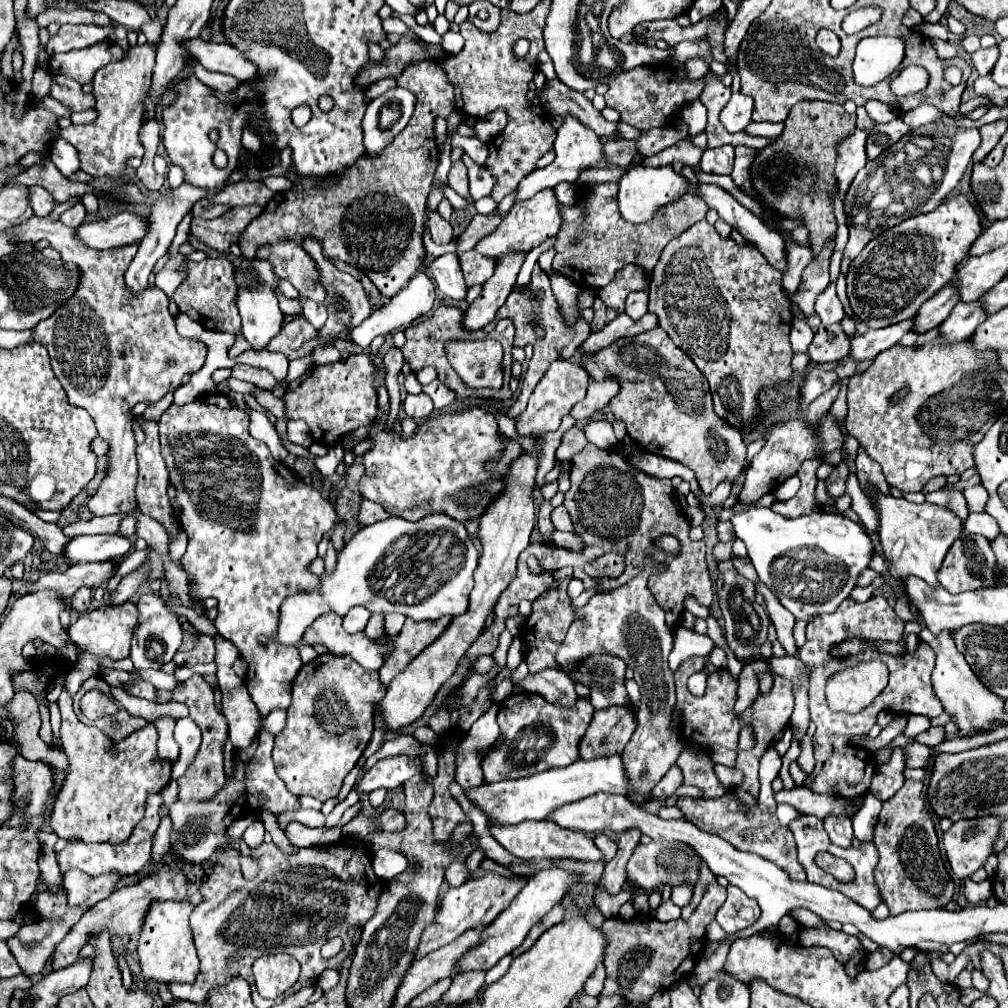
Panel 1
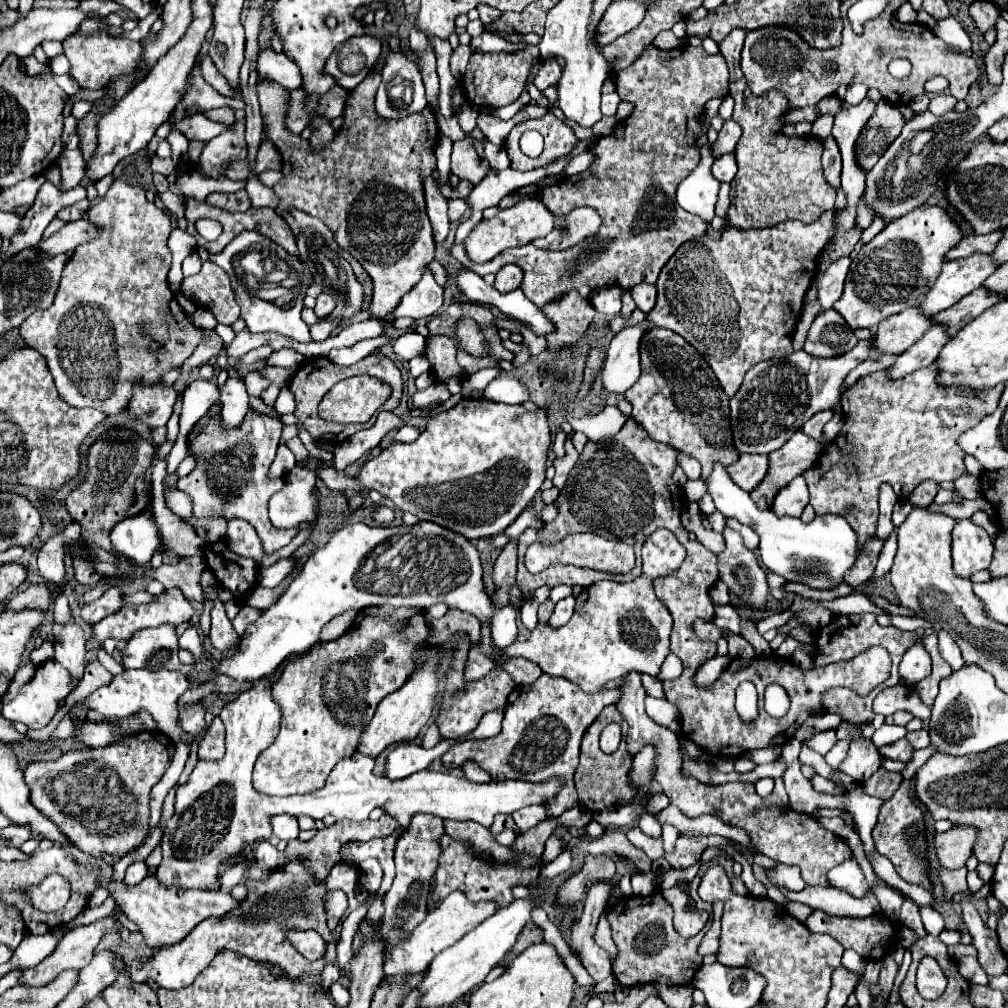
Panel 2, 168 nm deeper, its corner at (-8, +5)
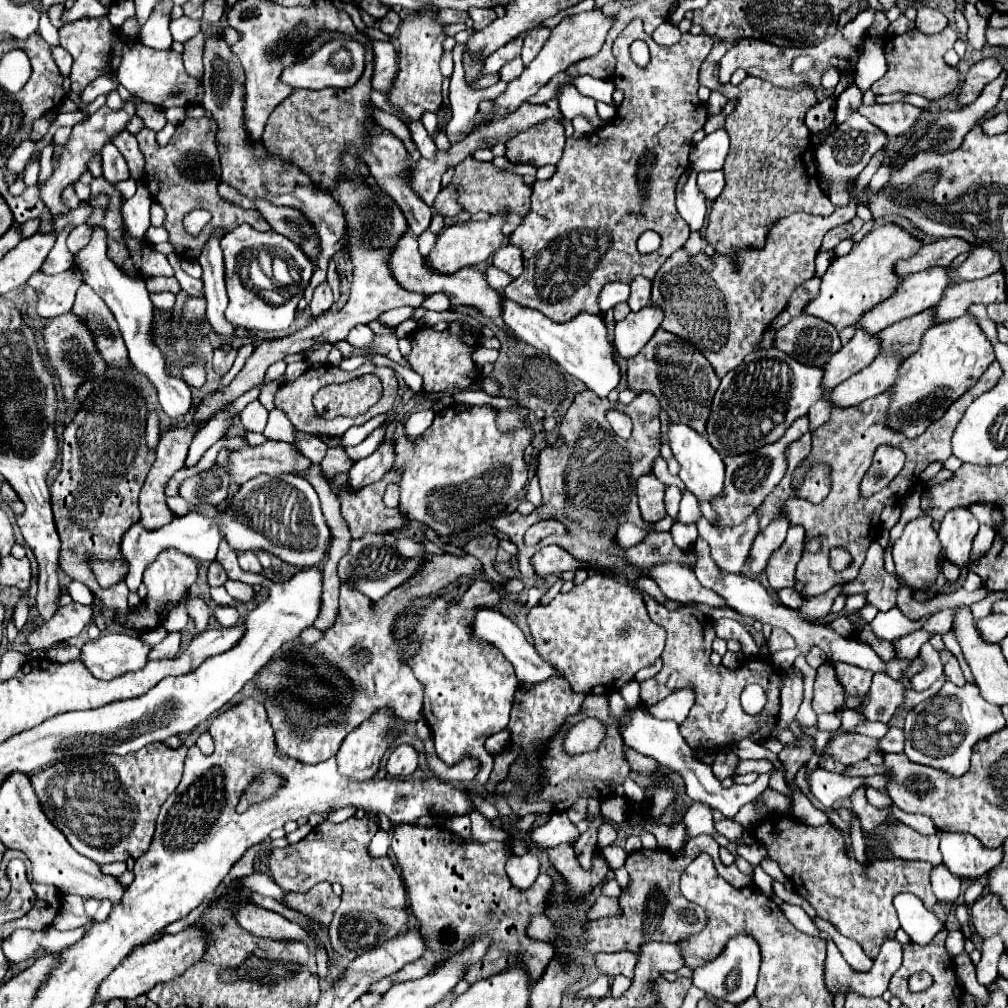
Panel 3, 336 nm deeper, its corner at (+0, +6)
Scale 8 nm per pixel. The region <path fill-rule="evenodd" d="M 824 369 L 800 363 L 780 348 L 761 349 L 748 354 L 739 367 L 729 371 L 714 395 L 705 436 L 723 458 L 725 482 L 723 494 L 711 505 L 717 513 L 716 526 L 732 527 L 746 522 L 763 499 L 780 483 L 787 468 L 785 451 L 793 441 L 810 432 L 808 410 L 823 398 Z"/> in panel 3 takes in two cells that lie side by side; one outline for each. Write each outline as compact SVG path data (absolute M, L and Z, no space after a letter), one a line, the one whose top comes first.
M780 348L748 354L739 367L729 371L714 395L705 436L722 458L743 455L776 443L796 419L808 414L823 398L824 369L800 363Z
M803 415L796 419L795 423L792 423L787 434L776 443L759 447L755 451L743 453L743 455L724 457L725 482L723 494L711 501L714 511L717 513L717 520L714 524L732 527L746 522L750 515L754 514L763 499L769 495L769 492L772 492L774 486L782 480L787 468L785 451L788 445L808 432L810 432L809 417Z

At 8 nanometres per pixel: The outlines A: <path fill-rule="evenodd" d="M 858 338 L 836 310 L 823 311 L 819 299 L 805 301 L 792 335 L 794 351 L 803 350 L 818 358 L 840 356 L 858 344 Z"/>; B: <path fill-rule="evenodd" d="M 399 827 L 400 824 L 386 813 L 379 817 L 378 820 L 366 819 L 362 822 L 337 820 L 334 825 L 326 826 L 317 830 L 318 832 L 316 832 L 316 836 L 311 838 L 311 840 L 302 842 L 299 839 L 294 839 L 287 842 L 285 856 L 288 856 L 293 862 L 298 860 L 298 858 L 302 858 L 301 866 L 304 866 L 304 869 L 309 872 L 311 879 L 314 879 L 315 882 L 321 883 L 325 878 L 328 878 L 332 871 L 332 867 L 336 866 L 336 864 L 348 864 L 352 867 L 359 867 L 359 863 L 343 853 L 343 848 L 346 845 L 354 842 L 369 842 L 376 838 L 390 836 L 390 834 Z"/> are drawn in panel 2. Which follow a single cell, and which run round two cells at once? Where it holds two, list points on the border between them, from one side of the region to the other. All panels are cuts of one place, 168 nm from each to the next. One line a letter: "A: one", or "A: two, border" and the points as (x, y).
A: two, border (822, 311), (813, 318), (803, 341), (803, 349)
B: one

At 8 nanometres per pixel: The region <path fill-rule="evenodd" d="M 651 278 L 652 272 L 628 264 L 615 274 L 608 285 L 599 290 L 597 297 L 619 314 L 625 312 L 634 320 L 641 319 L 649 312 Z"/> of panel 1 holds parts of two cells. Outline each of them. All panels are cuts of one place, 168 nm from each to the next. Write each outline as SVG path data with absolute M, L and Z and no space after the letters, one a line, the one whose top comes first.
M628 264L615 274L608 285L599 290L597 297L607 307L612 307L619 314L622 314L625 312L625 302L629 293L636 291L649 292L651 278L652 272L637 267L635 264Z
M636 291L629 293L625 302L626 315L637 320L641 319L647 312L649 312L649 292Z

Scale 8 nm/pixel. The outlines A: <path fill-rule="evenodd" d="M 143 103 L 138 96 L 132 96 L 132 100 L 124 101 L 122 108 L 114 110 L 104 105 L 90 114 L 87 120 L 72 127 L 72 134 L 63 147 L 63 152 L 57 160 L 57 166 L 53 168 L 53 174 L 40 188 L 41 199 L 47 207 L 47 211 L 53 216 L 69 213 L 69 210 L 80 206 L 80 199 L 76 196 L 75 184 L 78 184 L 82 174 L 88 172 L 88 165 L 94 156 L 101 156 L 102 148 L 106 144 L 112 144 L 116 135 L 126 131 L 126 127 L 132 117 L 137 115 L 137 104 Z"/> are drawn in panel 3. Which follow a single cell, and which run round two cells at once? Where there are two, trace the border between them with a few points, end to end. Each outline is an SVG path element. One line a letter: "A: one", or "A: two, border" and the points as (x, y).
A: two, border (73, 185), (69, 184), (60, 195), (60, 201), (68, 210)

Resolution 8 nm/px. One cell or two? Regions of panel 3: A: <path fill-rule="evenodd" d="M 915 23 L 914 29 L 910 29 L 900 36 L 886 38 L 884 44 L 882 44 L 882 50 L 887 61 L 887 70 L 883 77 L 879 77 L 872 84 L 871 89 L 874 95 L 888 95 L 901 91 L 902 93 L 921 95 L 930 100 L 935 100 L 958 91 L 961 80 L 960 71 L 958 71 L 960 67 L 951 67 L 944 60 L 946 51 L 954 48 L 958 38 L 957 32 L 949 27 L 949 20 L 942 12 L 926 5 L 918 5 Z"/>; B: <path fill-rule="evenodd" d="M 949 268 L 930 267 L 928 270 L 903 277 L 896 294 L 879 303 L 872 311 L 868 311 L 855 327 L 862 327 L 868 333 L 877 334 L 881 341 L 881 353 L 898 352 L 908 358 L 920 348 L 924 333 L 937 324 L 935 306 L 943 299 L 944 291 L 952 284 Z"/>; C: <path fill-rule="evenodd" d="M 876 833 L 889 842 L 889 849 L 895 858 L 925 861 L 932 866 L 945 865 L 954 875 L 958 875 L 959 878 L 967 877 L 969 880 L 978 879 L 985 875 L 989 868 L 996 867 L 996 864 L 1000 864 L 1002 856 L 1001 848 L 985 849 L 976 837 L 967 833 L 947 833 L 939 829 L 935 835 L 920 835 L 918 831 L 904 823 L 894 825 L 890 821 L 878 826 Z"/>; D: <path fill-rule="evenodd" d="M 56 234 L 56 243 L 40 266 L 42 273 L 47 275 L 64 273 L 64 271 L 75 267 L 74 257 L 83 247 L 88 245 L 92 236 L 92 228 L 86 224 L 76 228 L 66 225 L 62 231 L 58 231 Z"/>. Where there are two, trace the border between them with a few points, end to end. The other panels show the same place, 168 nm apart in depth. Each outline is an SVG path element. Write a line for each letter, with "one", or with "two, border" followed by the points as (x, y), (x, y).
A: two, border (948, 26), (934, 33), (924, 33), (915, 29)
B: two, border (934, 308), (931, 307), (902, 318), (886, 326), (878, 334)
C: two, border (936, 834), (939, 849), (943, 864)
D: two, border (74, 228), (65, 240), (66, 247), (74, 256)

